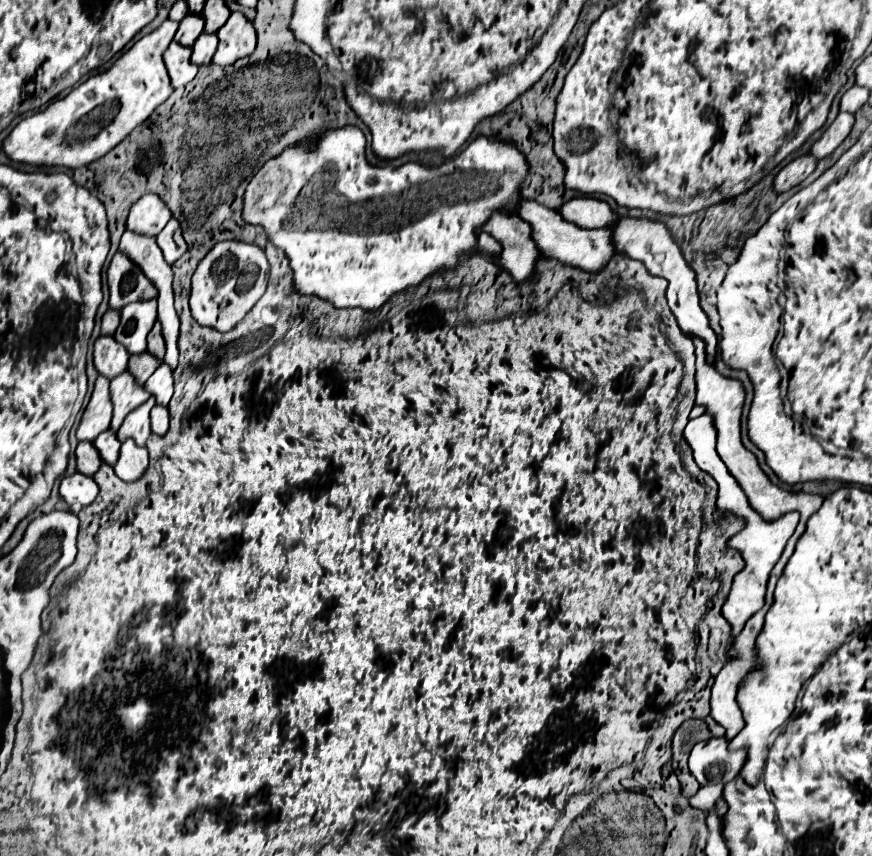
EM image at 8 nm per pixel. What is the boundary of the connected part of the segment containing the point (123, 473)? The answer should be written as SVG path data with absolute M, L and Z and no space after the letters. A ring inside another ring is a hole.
M126 440L120 448L120 458L114 466L114 472L124 482L136 482L144 476L148 468L148 450L140 448L134 440Z

